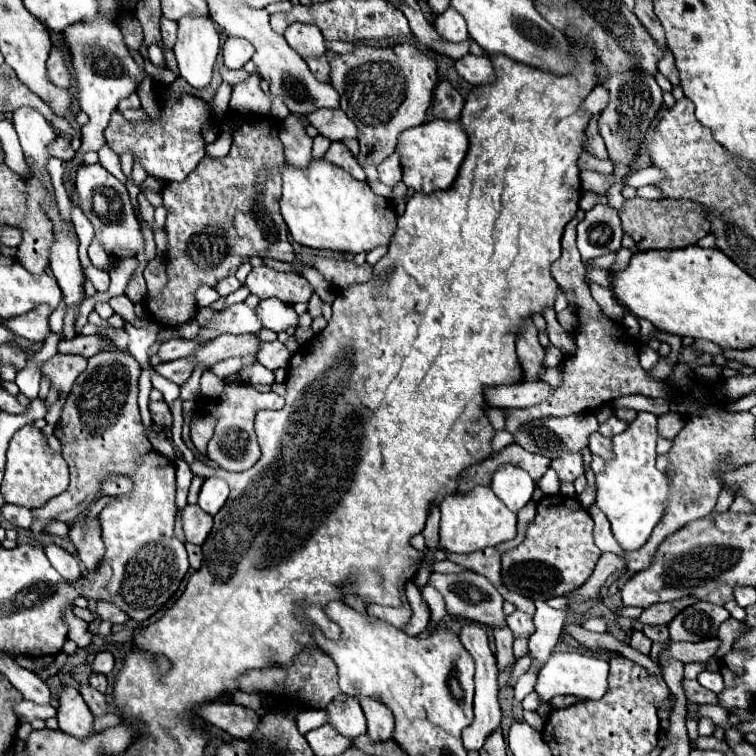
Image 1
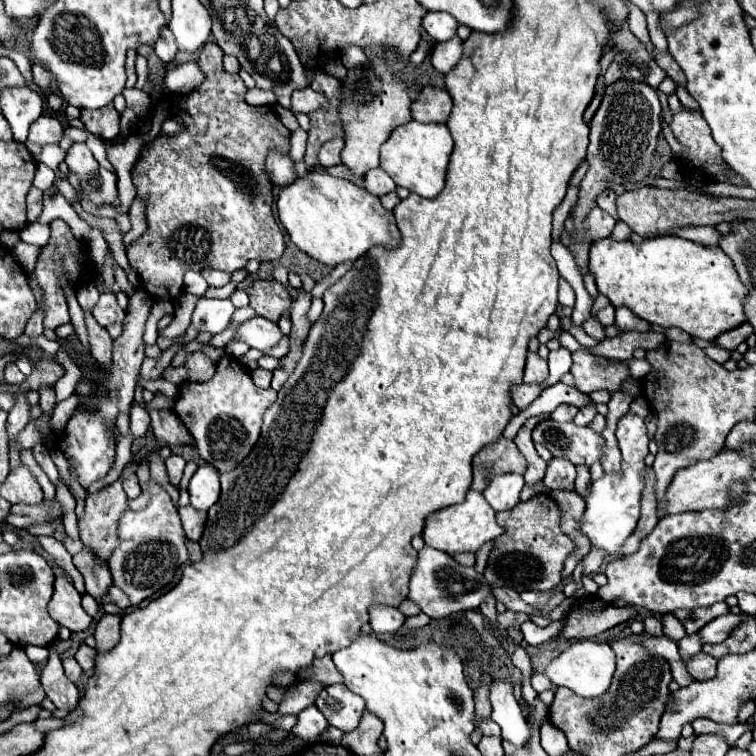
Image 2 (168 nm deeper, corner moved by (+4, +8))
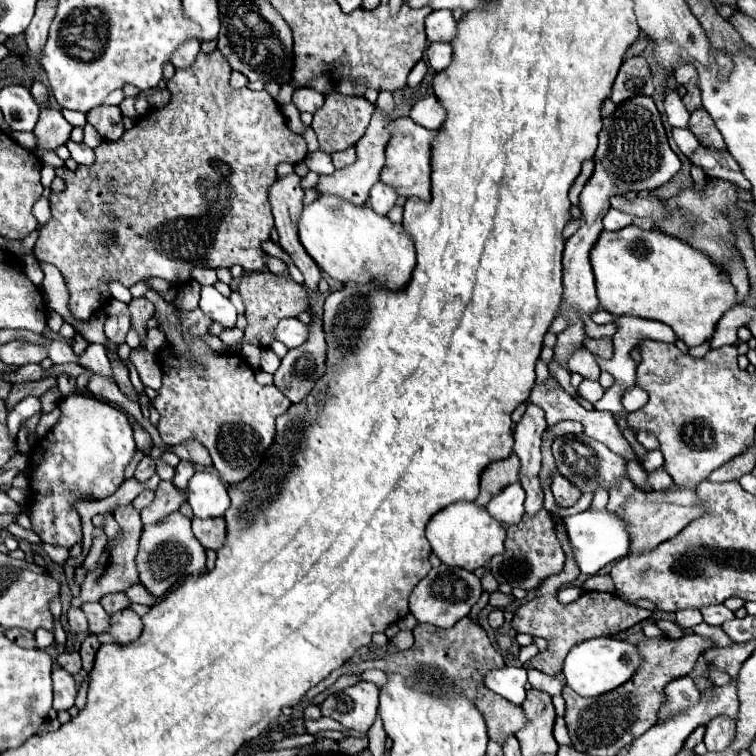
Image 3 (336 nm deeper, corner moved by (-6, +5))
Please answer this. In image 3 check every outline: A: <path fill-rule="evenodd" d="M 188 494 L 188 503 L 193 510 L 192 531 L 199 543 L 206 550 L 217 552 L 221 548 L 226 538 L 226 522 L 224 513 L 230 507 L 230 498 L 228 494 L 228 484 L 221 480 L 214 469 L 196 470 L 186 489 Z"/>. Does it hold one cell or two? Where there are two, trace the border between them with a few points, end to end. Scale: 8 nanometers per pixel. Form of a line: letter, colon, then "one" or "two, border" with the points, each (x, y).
A: two, border (193, 516), (202, 518), (223, 516)

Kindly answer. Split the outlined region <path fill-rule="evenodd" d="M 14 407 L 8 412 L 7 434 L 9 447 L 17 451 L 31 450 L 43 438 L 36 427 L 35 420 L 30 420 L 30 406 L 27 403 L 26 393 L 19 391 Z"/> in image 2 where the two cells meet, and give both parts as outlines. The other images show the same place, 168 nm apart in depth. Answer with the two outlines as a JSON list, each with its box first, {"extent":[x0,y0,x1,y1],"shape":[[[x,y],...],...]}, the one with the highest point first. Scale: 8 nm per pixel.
[{"extent":[6,391,30,451],"shape":[[[19,391],[16,397],[14,407],[8,412],[6,430],[9,447],[15,448],[17,451],[22,451],[17,443],[17,436],[25,428],[26,424],[30,422],[30,406],[27,403],[24,391]]]},{"extent":[17,420,43,450],"shape":[[[30,420],[17,436],[17,443],[21,450],[31,450],[37,444],[42,443],[43,438],[40,434],[40,431],[38,431],[36,427],[35,420]]]}]

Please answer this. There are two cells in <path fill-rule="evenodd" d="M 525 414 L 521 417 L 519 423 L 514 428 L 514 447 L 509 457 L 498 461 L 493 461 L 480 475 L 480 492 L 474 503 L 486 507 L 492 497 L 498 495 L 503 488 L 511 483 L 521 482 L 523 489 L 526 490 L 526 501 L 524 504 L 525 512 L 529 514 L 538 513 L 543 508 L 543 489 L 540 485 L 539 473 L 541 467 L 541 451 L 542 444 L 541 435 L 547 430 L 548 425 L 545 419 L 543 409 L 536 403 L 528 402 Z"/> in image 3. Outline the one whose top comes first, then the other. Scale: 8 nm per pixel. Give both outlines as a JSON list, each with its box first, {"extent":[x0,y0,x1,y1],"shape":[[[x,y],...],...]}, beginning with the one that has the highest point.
[{"extent":[513,402,548,513],"shape":[[[528,402],[525,414],[514,428],[513,452],[521,463],[519,482],[526,490],[525,512],[538,513],[543,508],[543,489],[540,485],[539,473],[541,467],[542,444],[541,435],[548,425],[543,409],[536,403]]]},{"extent":[474,453,521,507],"shape":[[[512,453],[509,457],[493,461],[480,475],[480,492],[474,503],[486,507],[492,497],[498,495],[511,483],[519,482],[521,463],[519,457]]]}]

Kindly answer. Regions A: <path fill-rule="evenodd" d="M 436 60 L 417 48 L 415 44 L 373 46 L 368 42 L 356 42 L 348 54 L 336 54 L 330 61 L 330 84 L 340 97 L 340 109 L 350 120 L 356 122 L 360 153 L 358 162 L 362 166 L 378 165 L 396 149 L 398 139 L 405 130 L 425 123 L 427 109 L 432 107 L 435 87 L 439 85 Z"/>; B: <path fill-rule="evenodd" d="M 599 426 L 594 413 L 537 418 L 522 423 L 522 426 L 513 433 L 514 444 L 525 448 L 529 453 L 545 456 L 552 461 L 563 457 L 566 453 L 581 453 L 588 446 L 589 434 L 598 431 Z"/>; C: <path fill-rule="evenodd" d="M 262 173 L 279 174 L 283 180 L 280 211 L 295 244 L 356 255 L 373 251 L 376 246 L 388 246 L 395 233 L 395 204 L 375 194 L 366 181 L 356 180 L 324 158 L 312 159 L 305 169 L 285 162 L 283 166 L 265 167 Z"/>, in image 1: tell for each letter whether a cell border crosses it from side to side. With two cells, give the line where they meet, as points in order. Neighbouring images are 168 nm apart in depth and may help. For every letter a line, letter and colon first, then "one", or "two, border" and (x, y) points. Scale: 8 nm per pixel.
A: one
B: one
C: one

